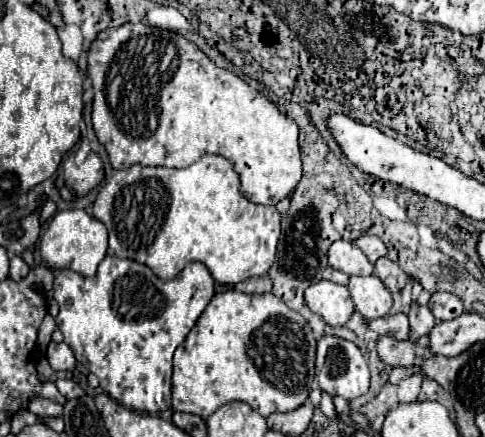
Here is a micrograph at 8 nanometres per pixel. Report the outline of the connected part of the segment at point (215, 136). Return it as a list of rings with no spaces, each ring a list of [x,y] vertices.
[[[143,22],[107,28],[91,44],[87,62],[87,72],[95,88],[93,128],[115,170],[129,168],[131,164],[183,168],[203,154],[221,154],[233,162],[241,176],[241,192],[255,204],[277,204],[287,198],[301,180],[299,128],[295,120],[283,114],[267,94],[251,88],[237,74],[219,68],[181,34]]]

